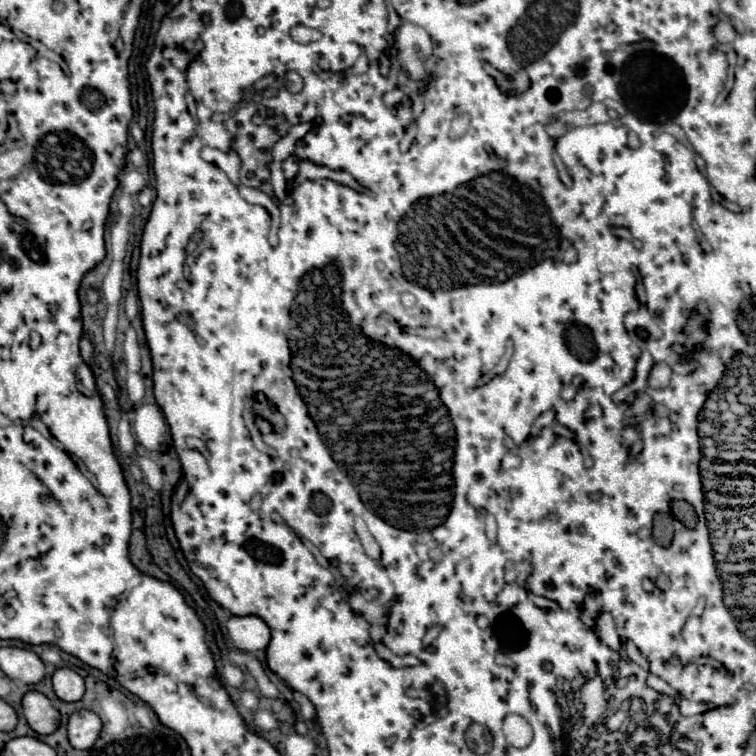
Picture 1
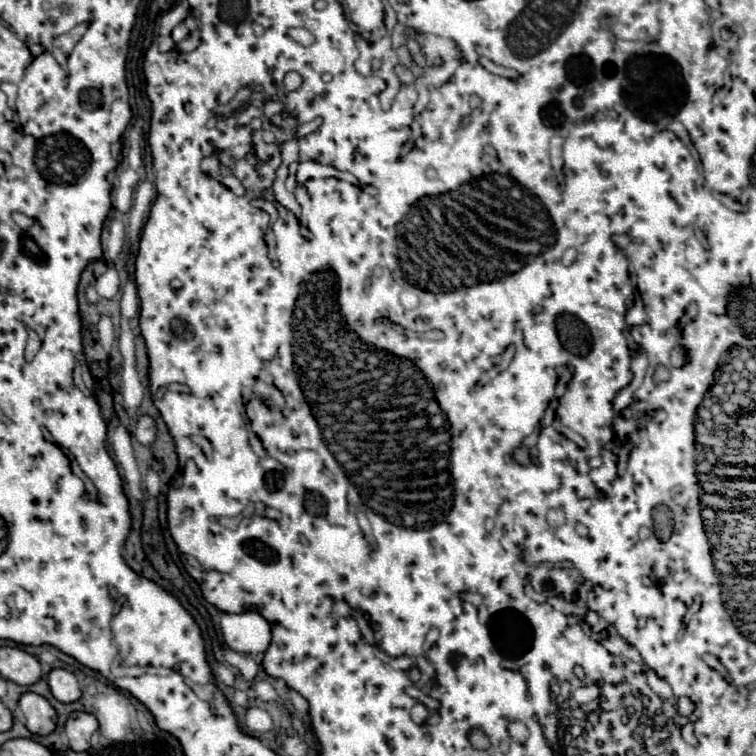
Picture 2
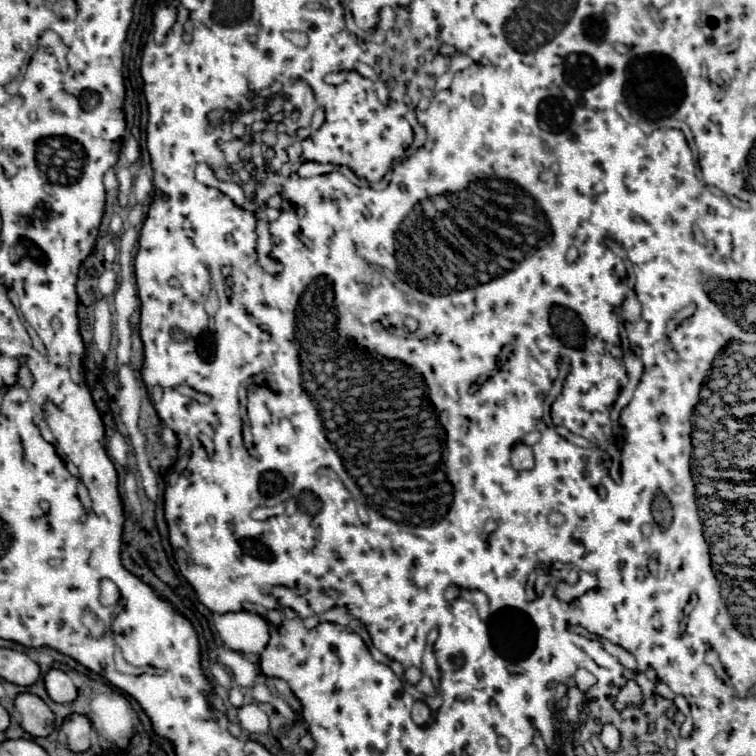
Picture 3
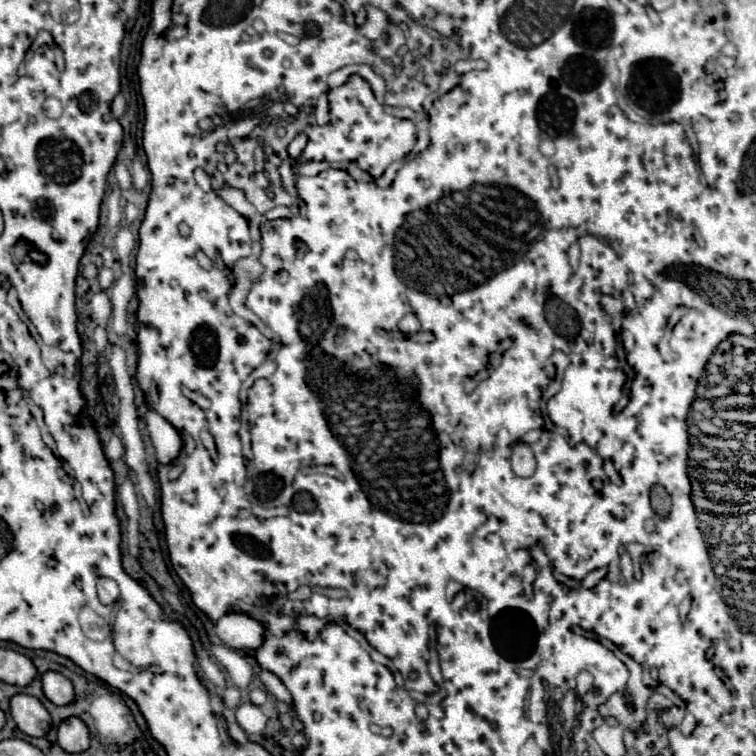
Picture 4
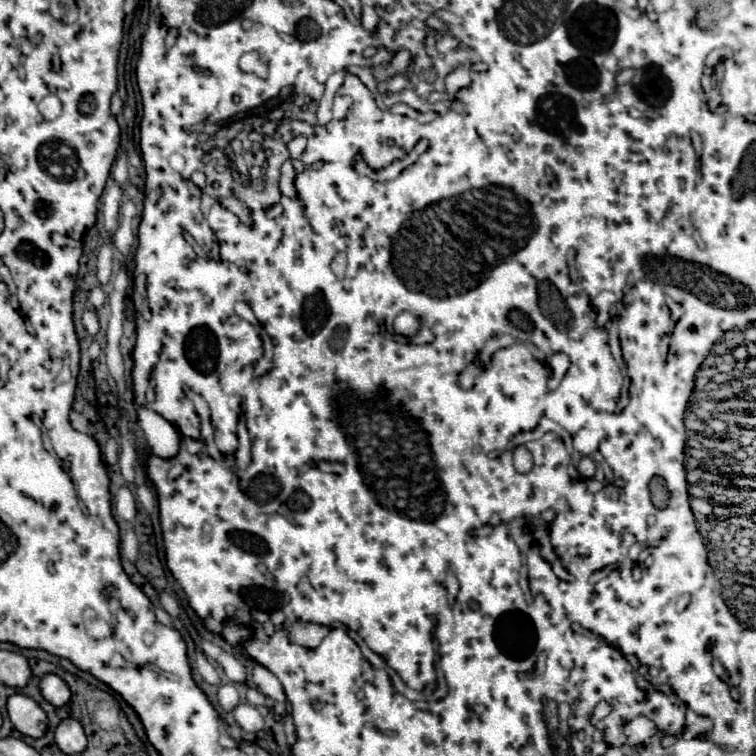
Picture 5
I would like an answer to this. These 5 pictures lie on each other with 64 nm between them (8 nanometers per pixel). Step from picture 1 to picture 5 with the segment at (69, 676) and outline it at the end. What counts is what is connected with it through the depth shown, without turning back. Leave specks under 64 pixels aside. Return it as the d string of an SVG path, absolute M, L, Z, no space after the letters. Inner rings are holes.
M46 674L42 678L42 682L40 682L40 690L42 690L42 696L52 706L58 706L58 708L64 706L70 700L70 696L72 696L68 684L60 676L56 676L56 674Z

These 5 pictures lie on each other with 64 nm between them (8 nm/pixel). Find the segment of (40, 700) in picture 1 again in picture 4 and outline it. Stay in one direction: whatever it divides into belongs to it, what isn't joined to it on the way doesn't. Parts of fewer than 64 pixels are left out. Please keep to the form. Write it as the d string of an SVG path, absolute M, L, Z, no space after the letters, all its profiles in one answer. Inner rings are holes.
M16 694L10 700L10 712L18 728L28 736L44 736L52 726L50 712L30 694Z

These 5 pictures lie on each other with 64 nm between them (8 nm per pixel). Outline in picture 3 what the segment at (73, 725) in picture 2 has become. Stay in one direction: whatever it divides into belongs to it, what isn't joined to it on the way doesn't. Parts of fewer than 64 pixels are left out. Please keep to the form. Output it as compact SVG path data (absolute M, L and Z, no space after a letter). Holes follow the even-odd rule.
M72 714L64 720L62 732L66 734L72 752L84 752L90 748L90 732L92 732L90 718L82 714Z

